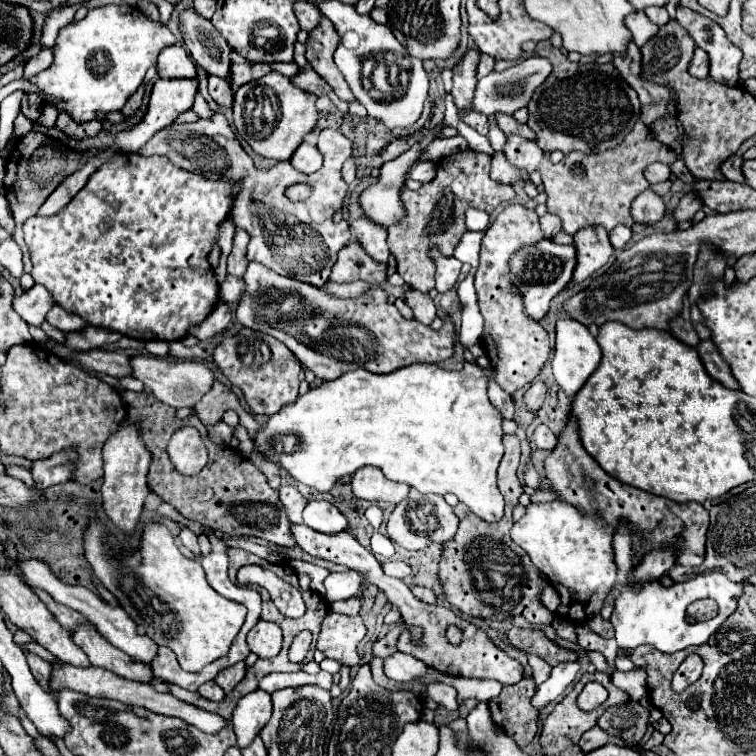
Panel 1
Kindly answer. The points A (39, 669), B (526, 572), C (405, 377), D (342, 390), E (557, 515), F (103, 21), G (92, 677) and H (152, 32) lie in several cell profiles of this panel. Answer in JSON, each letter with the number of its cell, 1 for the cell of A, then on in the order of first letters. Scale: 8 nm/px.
{"A":1,"B":2,"C":3,"D":3,"E":4,"F":5,"G":6,"H":5}

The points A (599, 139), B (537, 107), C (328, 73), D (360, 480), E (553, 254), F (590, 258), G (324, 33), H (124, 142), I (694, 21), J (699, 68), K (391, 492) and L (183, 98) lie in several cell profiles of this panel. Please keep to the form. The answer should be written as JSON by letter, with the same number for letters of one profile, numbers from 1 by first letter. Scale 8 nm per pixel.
{"A":1,"B":1,"C":2,"D":3,"E":4,"F":5,"G":2,"H":6,"I":7,"J":8,"K":3,"L":6}

